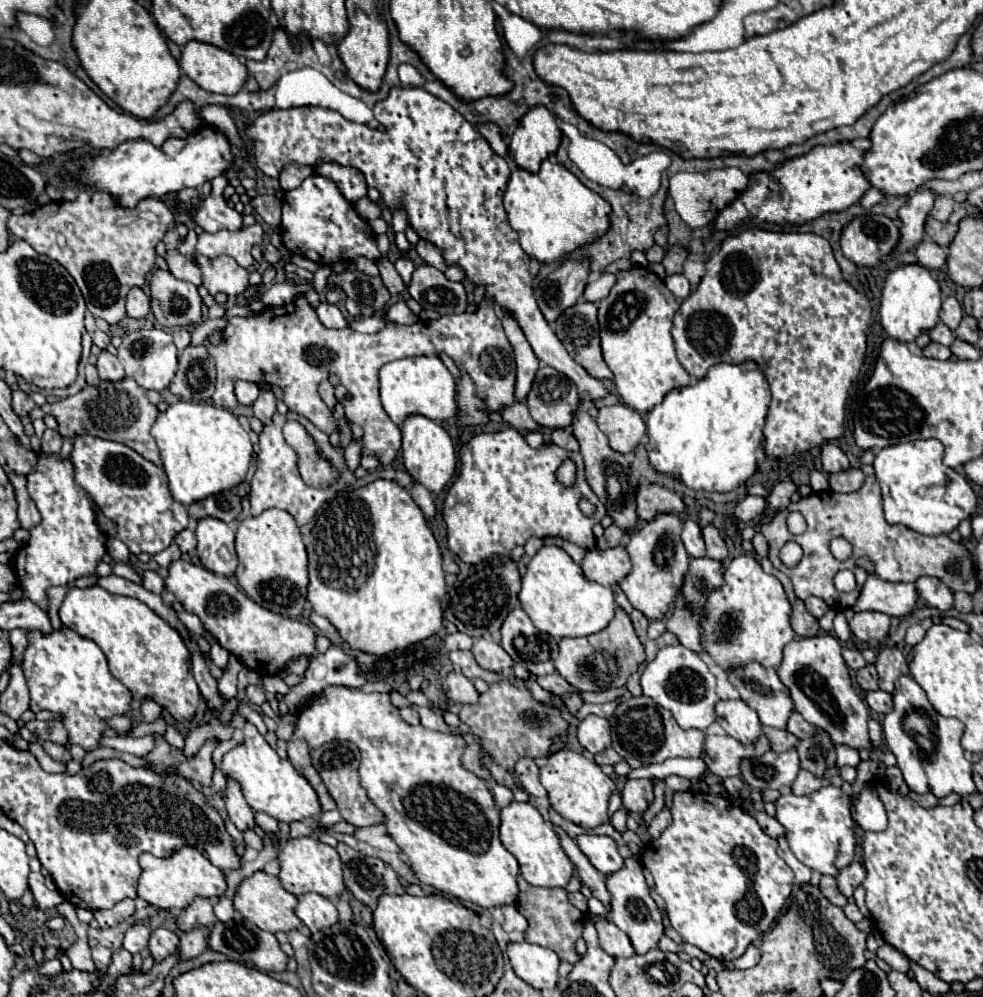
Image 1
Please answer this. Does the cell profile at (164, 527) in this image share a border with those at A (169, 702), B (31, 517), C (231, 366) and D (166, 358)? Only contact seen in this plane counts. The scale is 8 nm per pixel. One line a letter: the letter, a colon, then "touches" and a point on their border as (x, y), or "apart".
A: apart
B: apart
C: apart
D: apart

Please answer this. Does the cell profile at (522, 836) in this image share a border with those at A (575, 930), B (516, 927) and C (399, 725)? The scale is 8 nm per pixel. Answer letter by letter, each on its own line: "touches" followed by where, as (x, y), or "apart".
A: touches (538, 886)
B: apart
C: touches (504, 846)

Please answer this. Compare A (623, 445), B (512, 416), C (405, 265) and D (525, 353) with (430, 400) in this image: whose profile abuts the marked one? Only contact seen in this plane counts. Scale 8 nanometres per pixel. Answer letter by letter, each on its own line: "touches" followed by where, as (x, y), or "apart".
A: apart
B: apart
C: apart
D: apart

